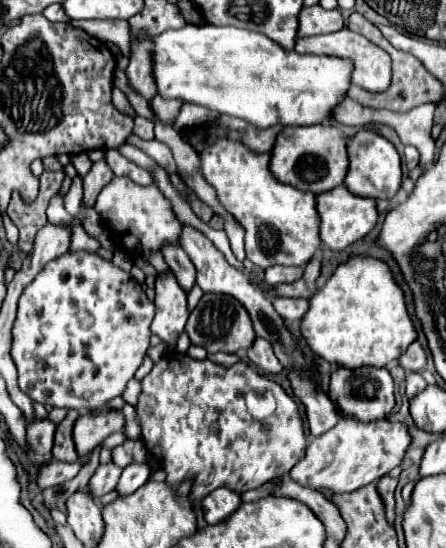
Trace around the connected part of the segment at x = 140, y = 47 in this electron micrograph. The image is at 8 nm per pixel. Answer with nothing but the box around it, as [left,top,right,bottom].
[126,38,156,102]

